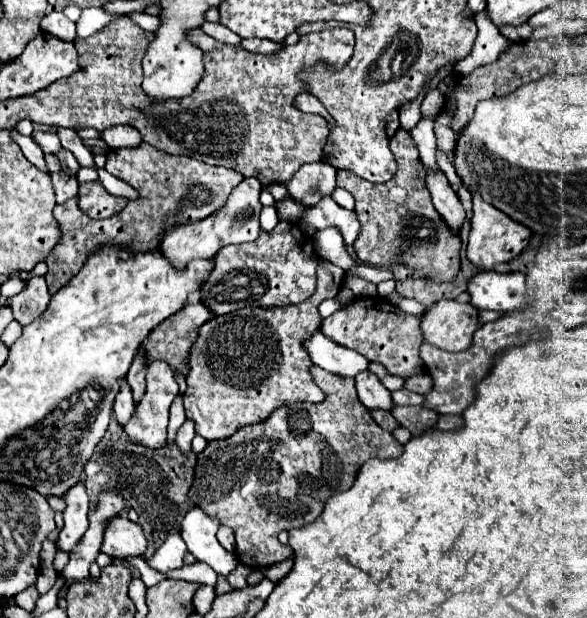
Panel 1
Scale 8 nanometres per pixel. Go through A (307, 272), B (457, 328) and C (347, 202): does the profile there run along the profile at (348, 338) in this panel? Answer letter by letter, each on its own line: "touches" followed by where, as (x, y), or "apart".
A: apart
B: touches (420, 329)
C: apart

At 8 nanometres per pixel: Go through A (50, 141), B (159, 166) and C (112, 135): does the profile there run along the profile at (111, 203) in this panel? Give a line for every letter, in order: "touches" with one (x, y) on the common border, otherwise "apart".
A: apart
B: touches (98, 218)
C: apart

